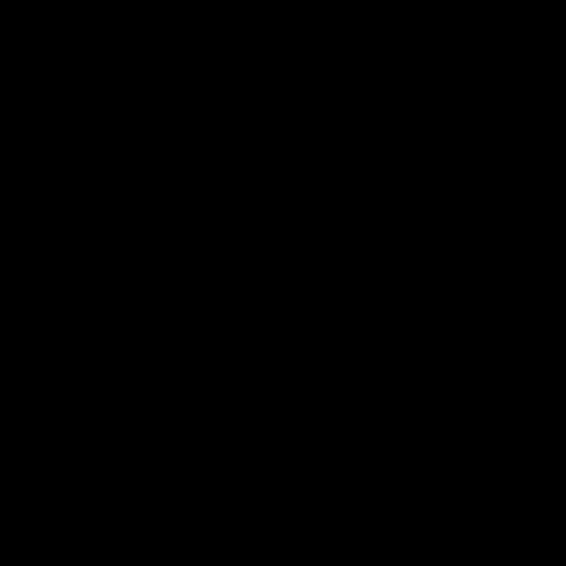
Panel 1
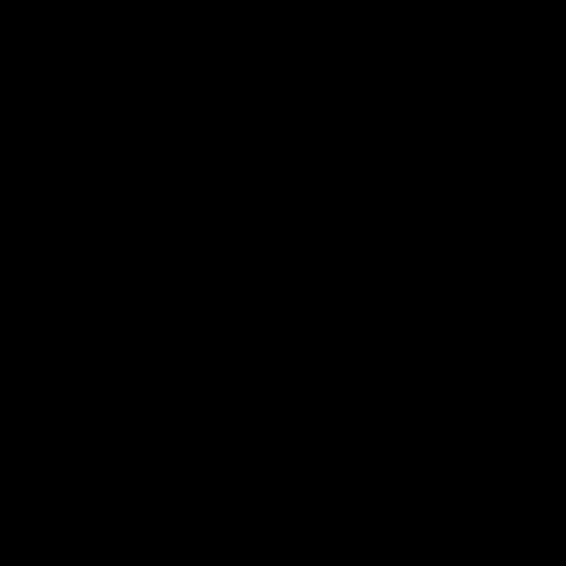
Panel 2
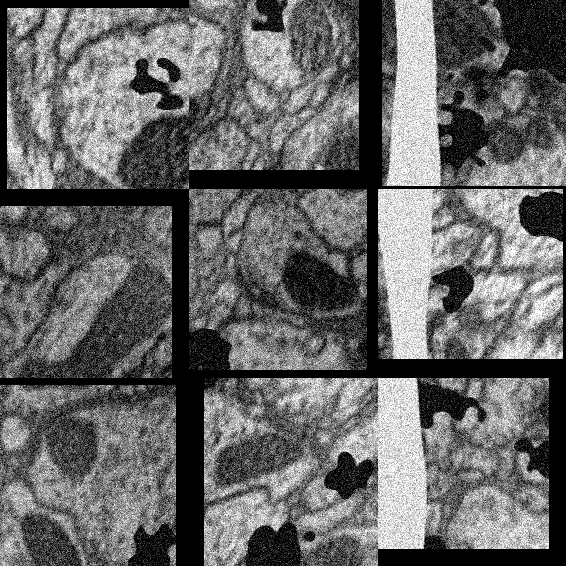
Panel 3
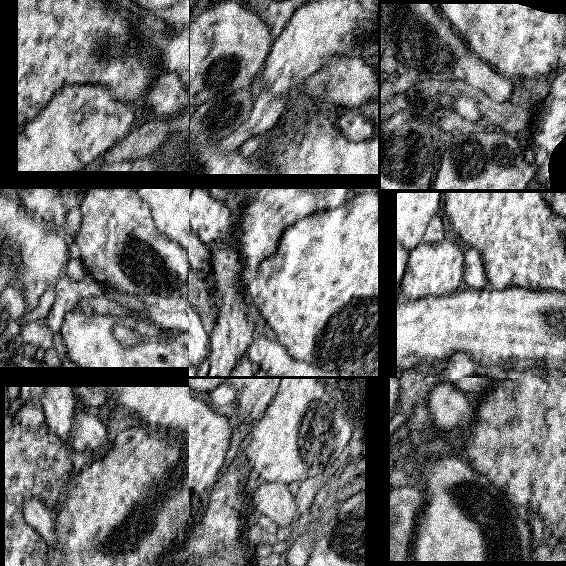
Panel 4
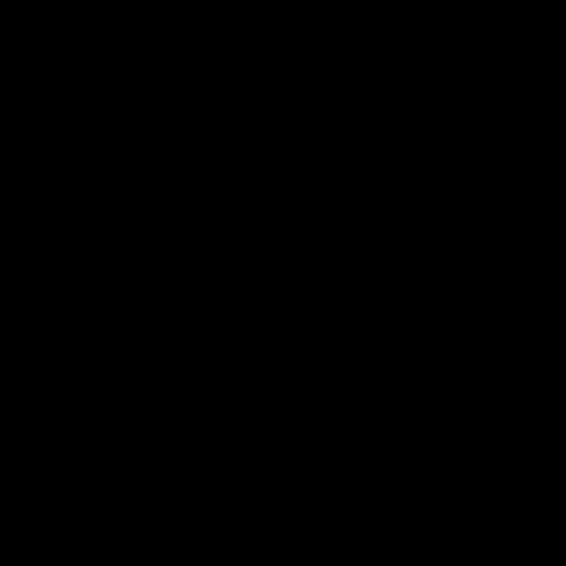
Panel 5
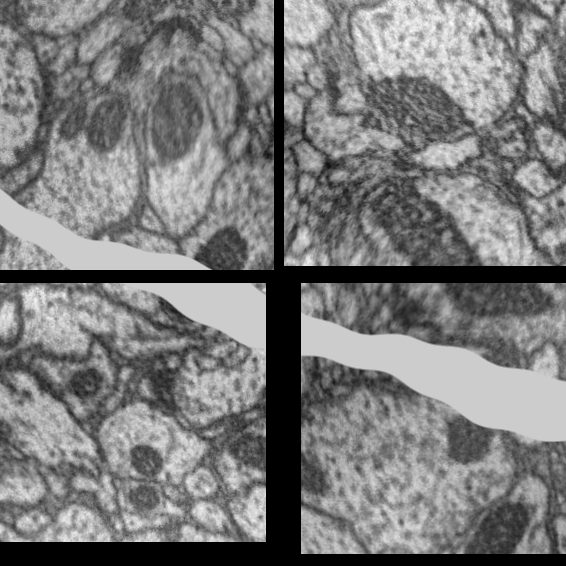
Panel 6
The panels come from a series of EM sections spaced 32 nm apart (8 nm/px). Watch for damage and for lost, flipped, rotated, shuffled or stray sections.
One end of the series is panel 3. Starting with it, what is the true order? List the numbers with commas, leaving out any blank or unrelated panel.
3, 6, 4

